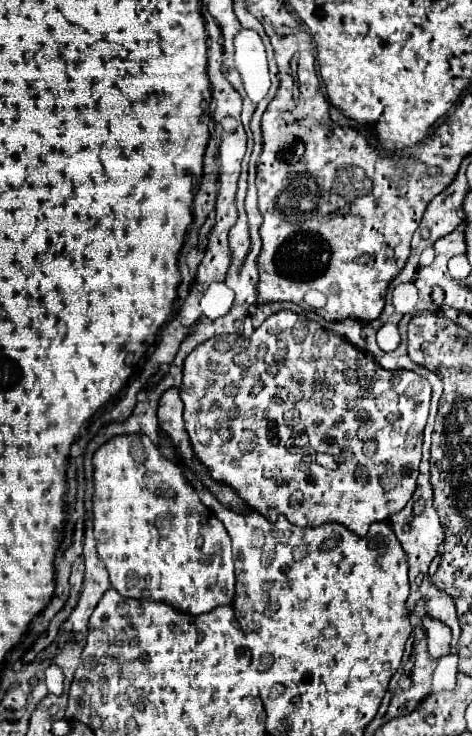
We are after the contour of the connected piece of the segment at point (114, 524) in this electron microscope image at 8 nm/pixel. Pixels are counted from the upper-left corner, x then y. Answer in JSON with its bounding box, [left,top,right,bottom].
[93,434,235,614]

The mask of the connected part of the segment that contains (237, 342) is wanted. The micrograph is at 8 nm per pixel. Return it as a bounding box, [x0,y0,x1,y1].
[181,310,431,536]

